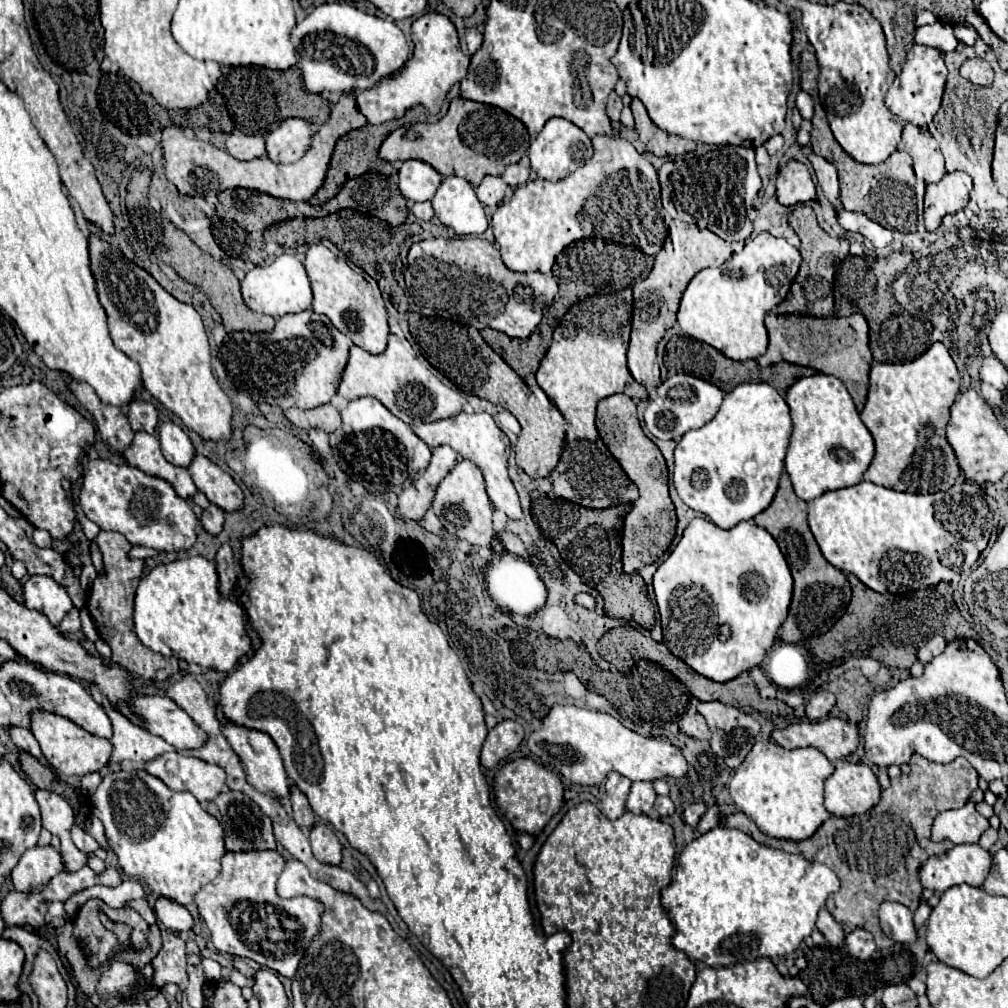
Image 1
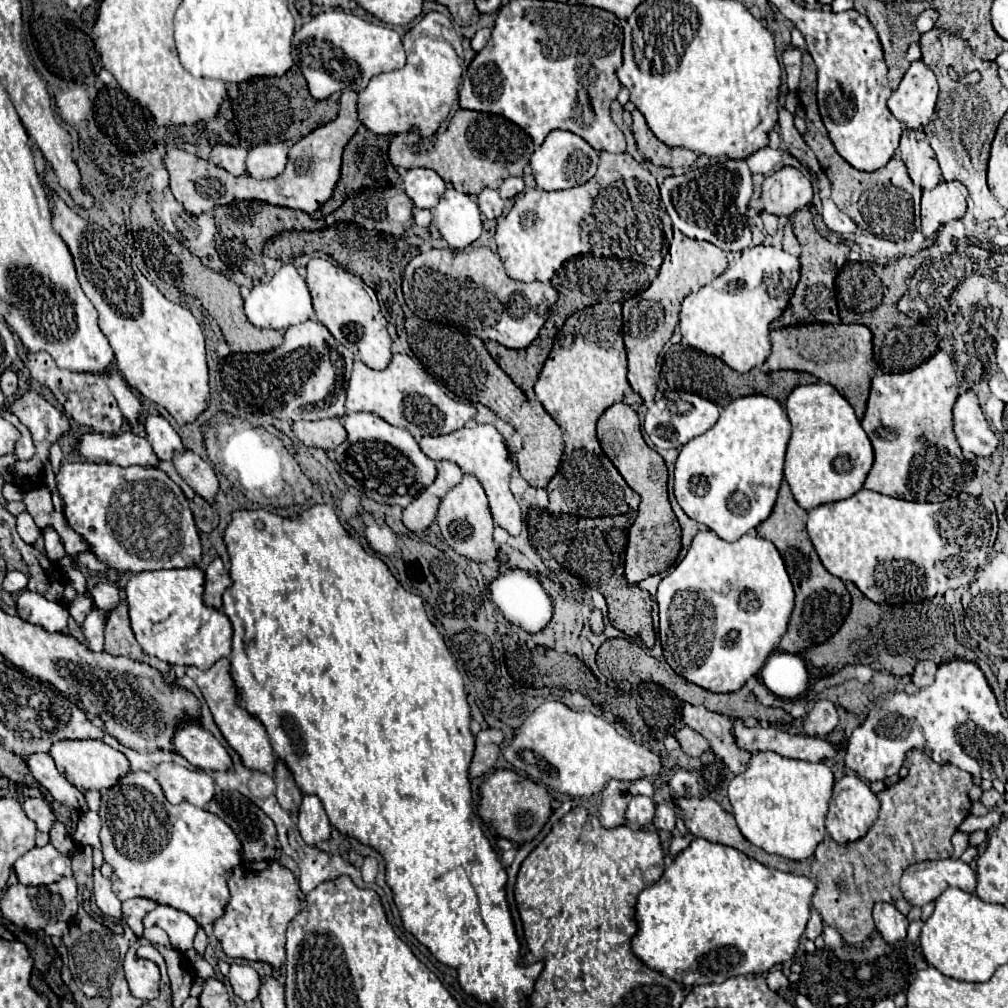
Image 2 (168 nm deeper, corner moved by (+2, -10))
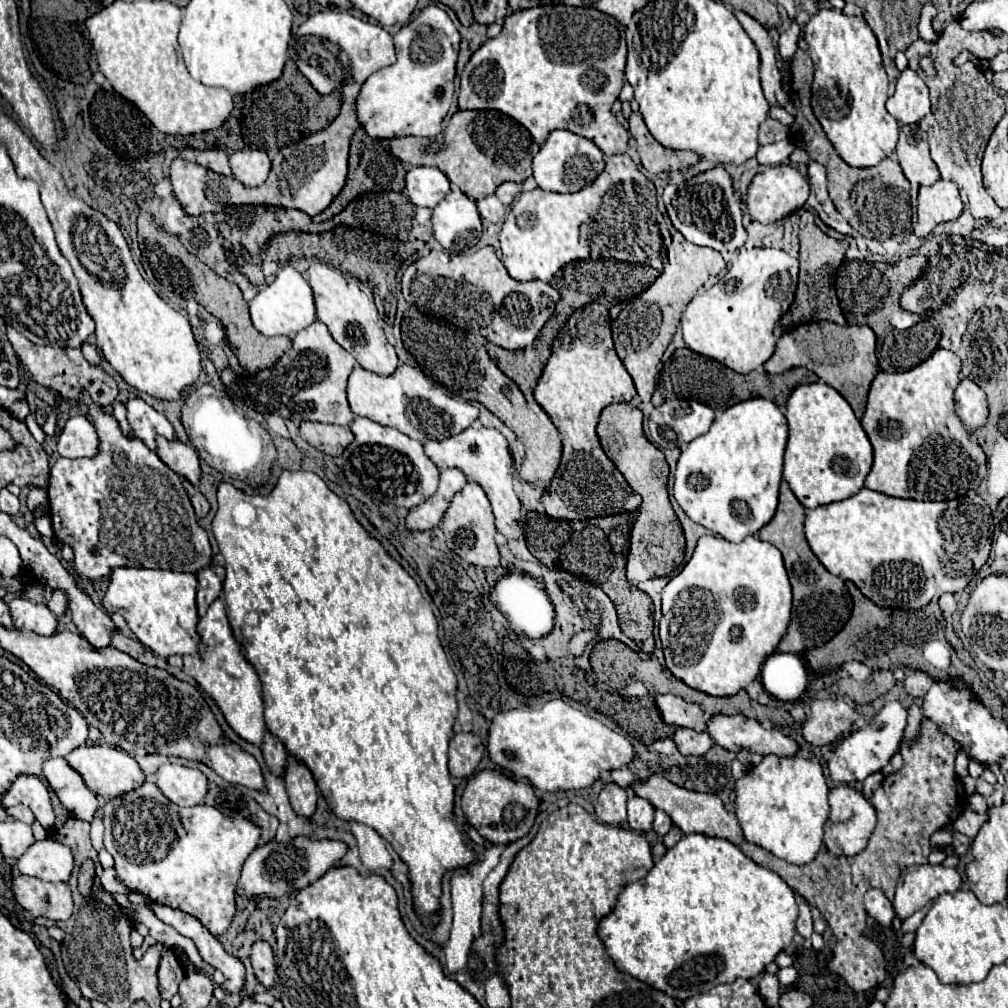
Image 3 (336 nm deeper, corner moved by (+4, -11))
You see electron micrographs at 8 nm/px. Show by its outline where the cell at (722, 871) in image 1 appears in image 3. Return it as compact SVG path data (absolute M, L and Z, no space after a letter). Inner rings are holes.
M692 833L668 849L646 879L628 885L620 893L614 911L600 921L600 939L620 971L684 1001L738 977L762 975L766 965L792 943L796 917L796 893L778 873L756 865L726 839Z

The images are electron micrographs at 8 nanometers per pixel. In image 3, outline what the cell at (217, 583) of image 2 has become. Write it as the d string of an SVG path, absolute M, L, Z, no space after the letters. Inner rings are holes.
M210 565L196 573L198 577L198 615L204 617L206 609L212 601L216 601L222 593L222 583L226 577L226 569L222 565Z

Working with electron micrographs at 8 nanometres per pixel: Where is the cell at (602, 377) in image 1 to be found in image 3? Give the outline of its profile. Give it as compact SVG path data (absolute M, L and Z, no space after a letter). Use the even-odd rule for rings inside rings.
M590 303L582 309L576 309L566 325L558 331L554 343L552 343L552 355L542 371L542 377L538 379L538 385L534 389L534 397L538 405L548 413L552 423L562 435L562 461L560 467L548 487L548 493L542 495L544 509L554 519L588 519L588 517L604 517L604 515L618 515L628 513L640 507L642 497L632 491L628 481L622 477L622 473L616 469L616 465L606 457L606 453L600 447L598 435L596 435L596 423L600 419L600 413L610 403L628 403L636 395L636 389L632 385L632 377L628 377L628 371L624 369L612 341L610 331L610 315L608 309L602 303Z

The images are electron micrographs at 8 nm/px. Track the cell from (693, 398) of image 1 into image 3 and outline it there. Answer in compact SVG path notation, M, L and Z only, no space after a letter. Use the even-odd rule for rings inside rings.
M664 401L650 415L650 437L658 449L684 449L692 439L704 435L714 421L714 411L698 401Z

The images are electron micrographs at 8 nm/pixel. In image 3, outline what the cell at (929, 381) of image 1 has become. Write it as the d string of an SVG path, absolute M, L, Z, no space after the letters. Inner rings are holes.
M936 349L924 363L902 373L880 371L872 381L862 427L874 447L874 465L864 487L900 499L950 501L970 489L978 489L986 477L986 455L964 431L954 411L954 391L960 383L960 357L948 349Z

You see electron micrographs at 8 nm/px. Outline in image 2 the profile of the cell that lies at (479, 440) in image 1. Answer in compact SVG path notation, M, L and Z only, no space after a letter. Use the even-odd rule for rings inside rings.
M474 424L474 426L464 426L456 432L444 434L444 436L424 436L420 440L420 448L428 458L432 458L436 462L440 462L440 460L454 462L462 468L464 474L476 476L490 500L490 510L492 510L494 522L512 536L520 534L522 530L521 509L508 488L510 474L512 474L512 460L510 460L502 434L494 426Z

